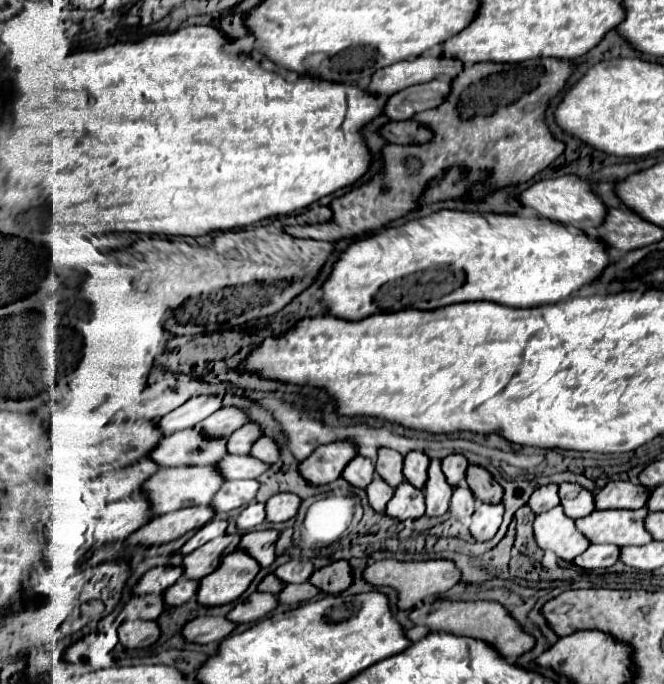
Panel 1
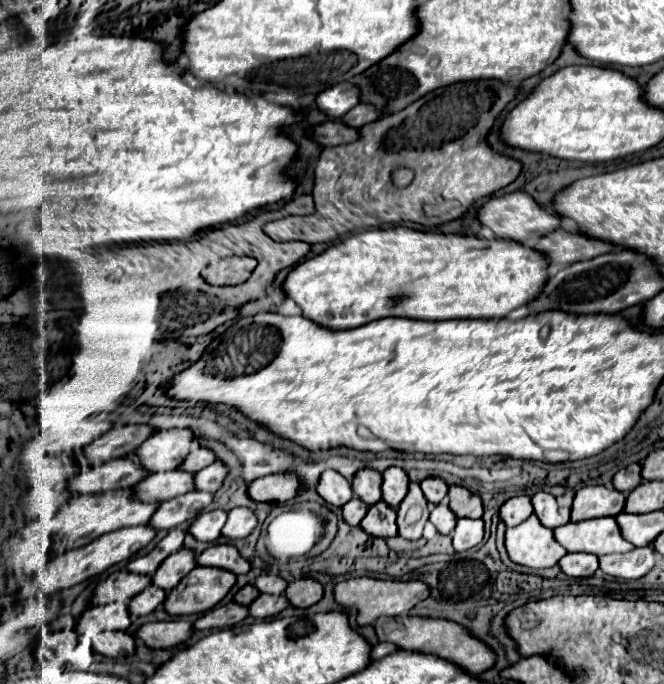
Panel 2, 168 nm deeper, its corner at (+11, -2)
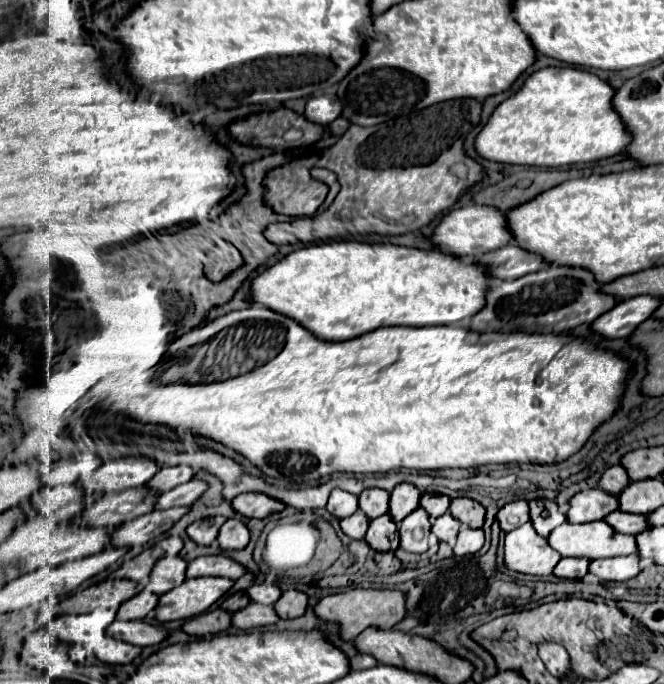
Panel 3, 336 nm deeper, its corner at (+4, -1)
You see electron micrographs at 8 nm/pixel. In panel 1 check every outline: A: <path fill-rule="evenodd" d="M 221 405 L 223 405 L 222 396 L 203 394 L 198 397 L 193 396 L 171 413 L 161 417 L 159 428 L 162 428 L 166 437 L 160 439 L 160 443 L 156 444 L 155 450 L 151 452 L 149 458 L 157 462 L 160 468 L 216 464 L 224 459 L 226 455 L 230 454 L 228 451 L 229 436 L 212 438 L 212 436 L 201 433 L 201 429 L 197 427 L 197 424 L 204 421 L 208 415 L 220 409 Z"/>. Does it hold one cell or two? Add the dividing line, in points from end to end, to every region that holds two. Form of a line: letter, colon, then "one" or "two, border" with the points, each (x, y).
A: two, border (196, 426), (182, 428), (166, 436)

